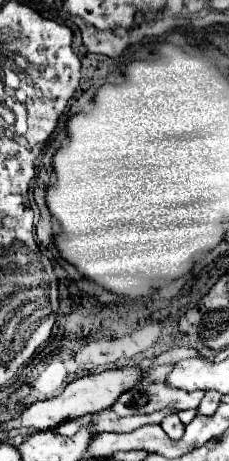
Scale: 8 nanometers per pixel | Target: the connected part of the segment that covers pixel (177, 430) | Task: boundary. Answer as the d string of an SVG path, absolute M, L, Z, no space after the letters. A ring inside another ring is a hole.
M176 413L168 415L160 425L162 425L162 429L168 433L168 437L174 439L174 441L178 441L178 439L184 435L184 423L178 419Z

